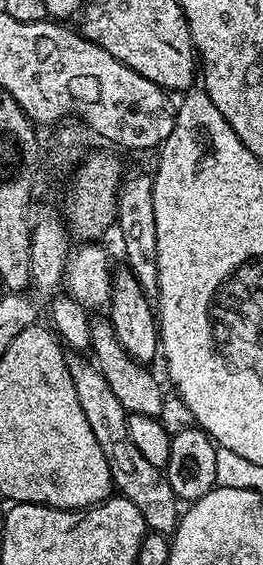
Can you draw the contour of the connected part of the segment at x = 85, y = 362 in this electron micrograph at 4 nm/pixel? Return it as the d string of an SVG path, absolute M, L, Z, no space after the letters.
M69 351L65 365L76 387L76 398L79 399L80 410L88 421L104 458L108 461L110 479L113 487L140 511L149 531L159 532L162 535L171 535L177 528L180 519L178 499L171 490L165 473L158 467L152 466L148 458L144 458L140 450L136 449L127 434L128 414L115 397L112 388L108 386L101 371L83 353Z

